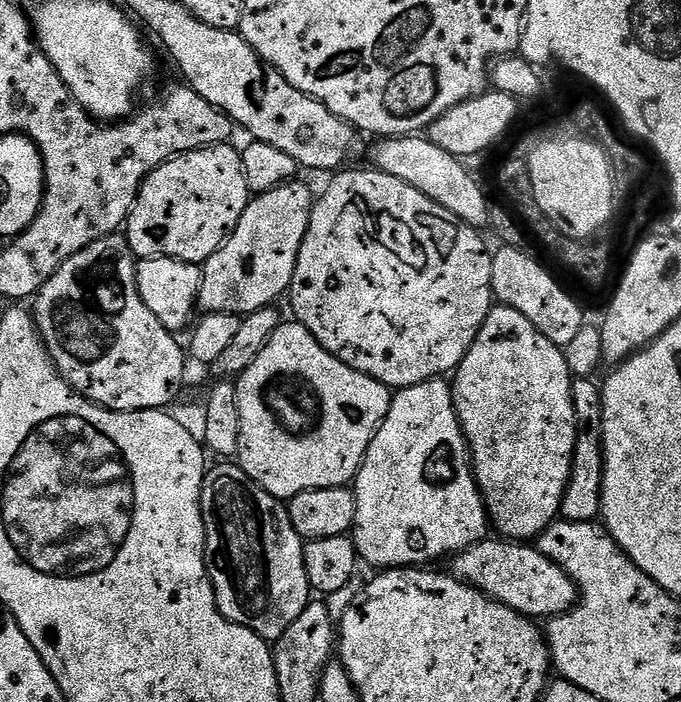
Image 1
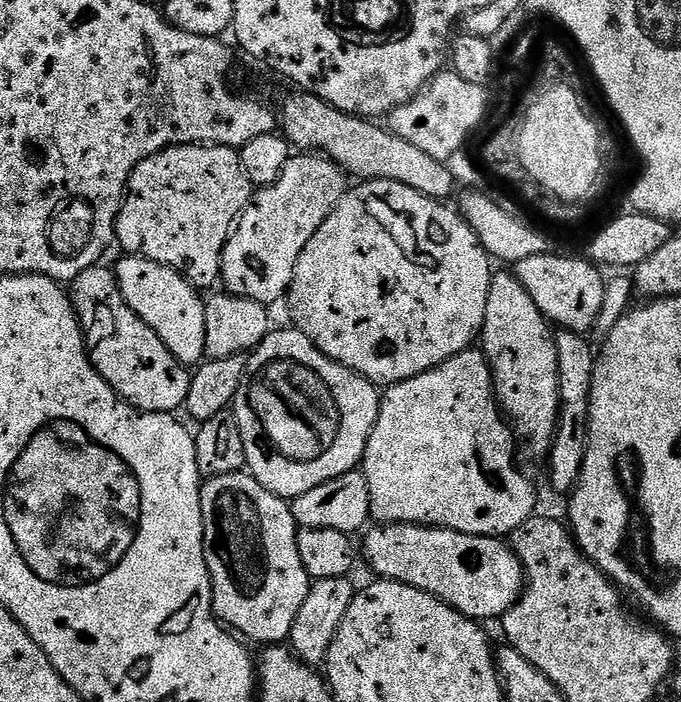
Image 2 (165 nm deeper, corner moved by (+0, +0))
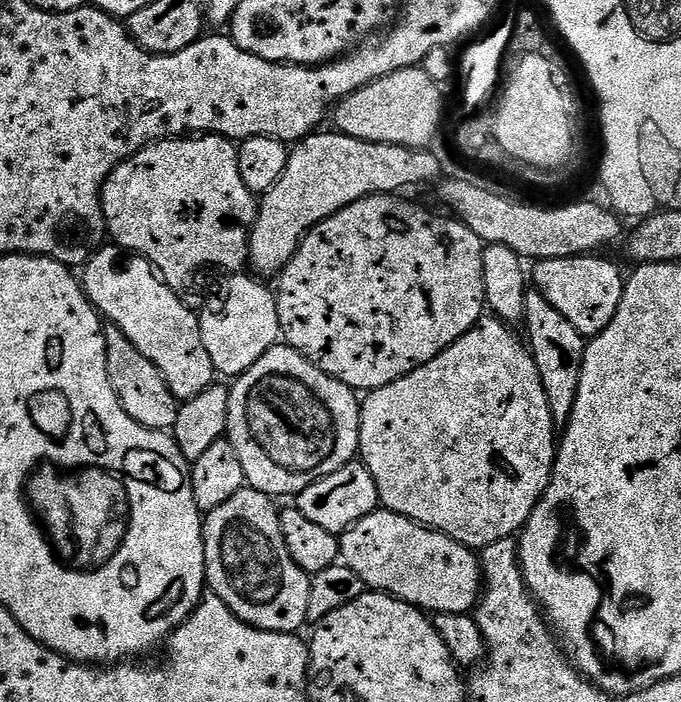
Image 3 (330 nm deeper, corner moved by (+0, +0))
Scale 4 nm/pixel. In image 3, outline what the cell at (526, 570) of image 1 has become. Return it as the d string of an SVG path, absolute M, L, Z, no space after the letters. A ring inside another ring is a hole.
M377 510L366 514L354 526L339 533L340 560L358 578L362 578L365 589L387 592L398 600L414 604L428 614L462 614L471 613L480 602L482 595L482 577L480 574L480 558L473 549L458 543L454 538L442 534L424 524L416 524L397 512Z

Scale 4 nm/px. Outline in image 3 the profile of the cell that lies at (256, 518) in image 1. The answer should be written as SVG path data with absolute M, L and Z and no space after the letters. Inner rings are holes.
M244 487L227 502L222 502L215 510L203 517L204 521L204 574L207 587L238 618L242 618L250 626L261 628L267 632L299 633L303 624L309 623L308 607L310 606L310 586L308 573L296 565L290 558L290 550L286 550L286 538L282 538L280 512L276 508L277 501L264 492Z

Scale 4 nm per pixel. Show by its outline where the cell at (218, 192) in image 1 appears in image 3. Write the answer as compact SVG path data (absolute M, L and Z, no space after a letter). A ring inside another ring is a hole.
M196 134L191 138L169 138L148 144L108 175L100 201L108 227L107 235L111 239L113 236L119 247L148 259L164 283L175 292L187 293L188 276L207 264L212 268L225 268L223 271L228 274L240 274L249 263L248 237L256 224L258 200L246 182L242 182L238 148L227 136Z

